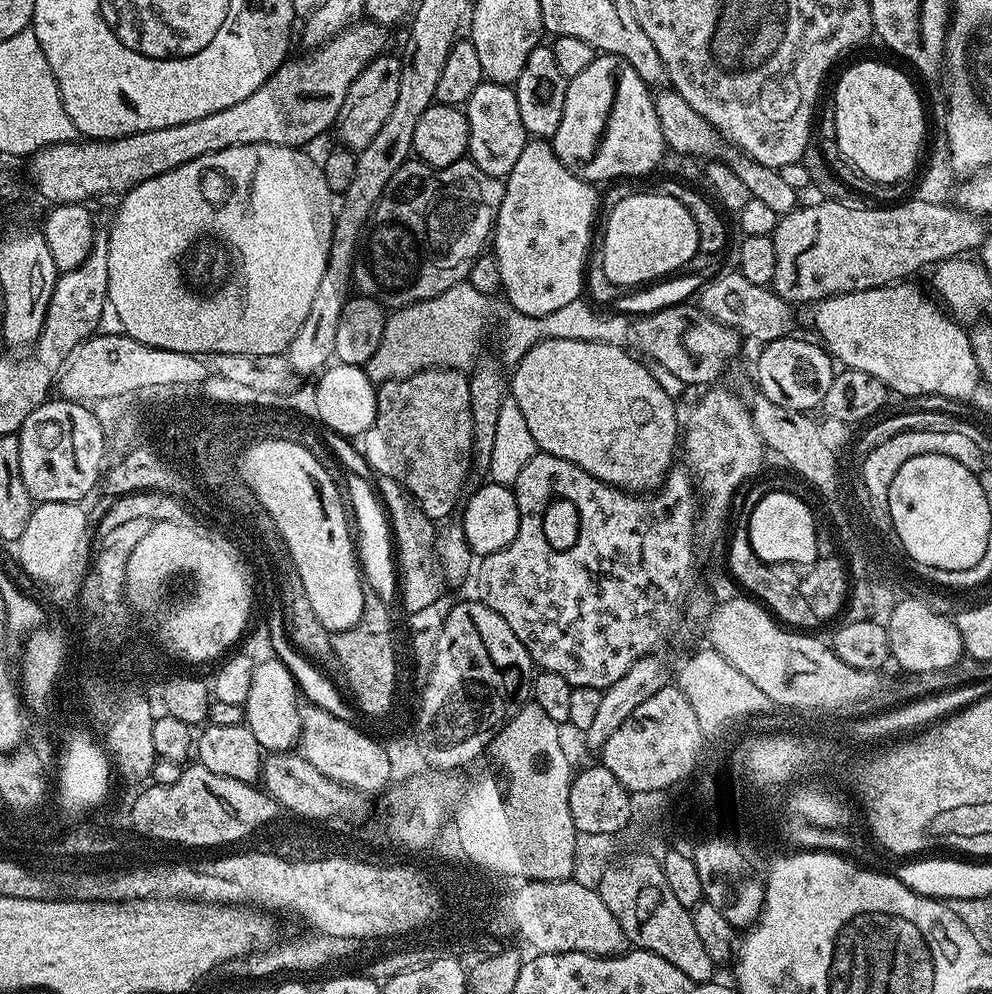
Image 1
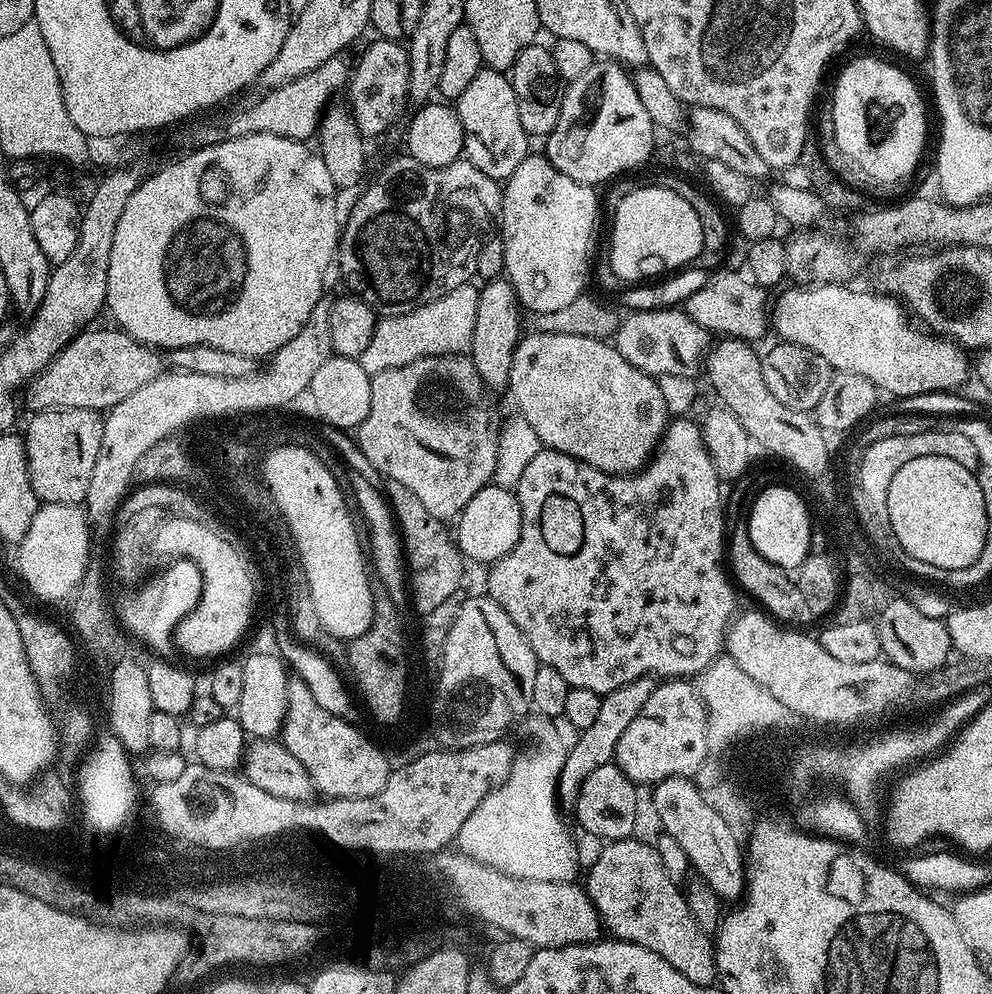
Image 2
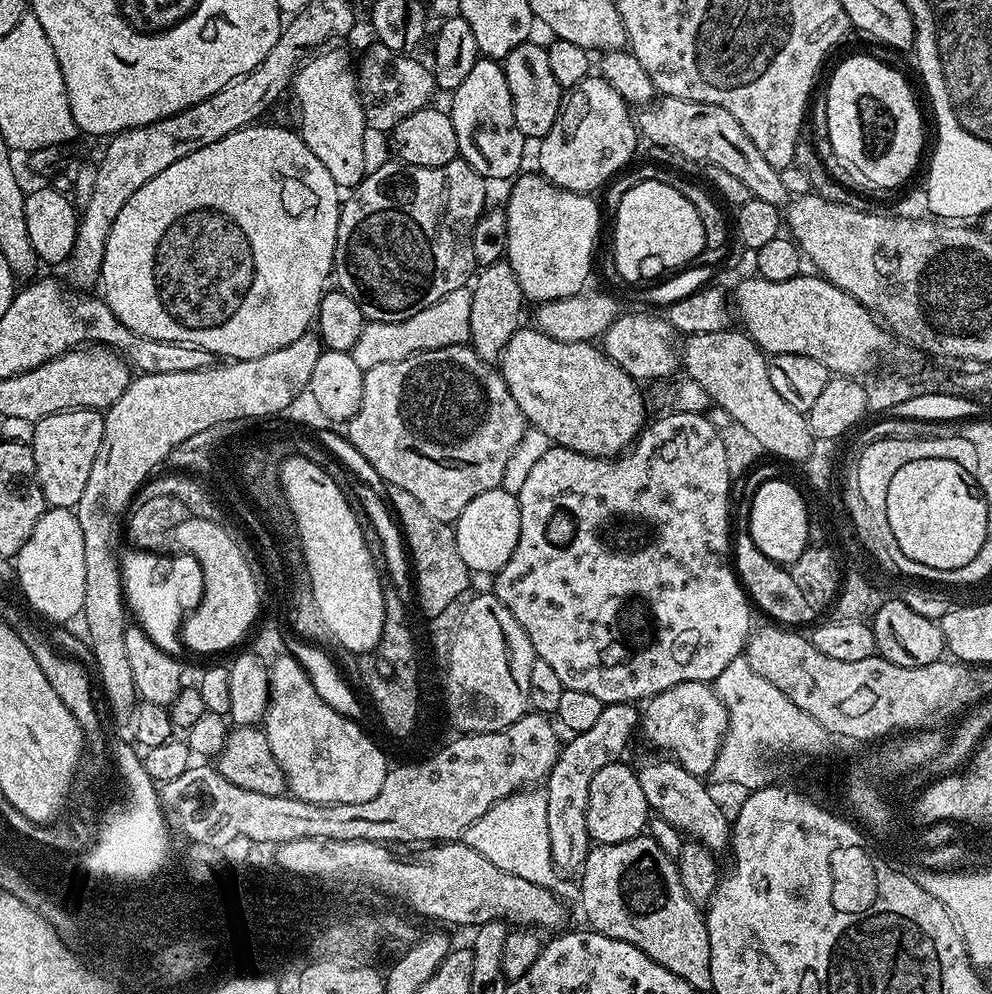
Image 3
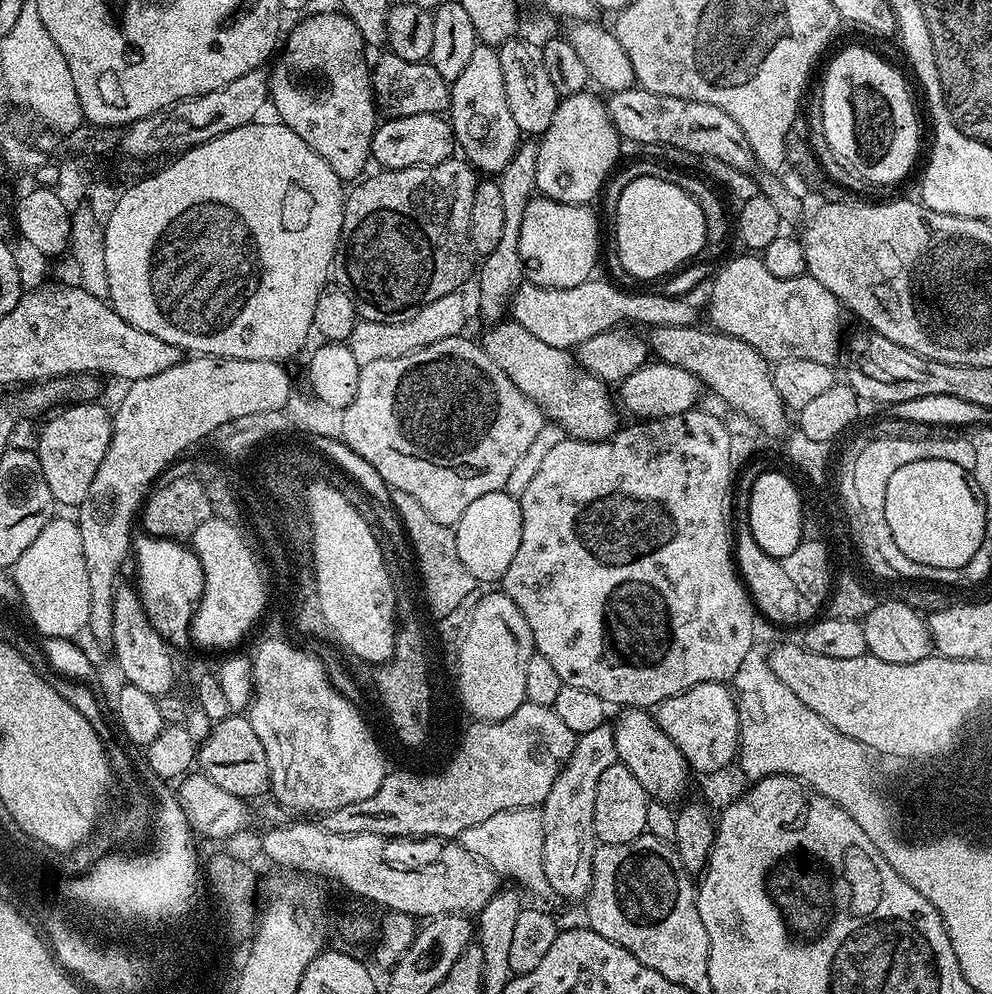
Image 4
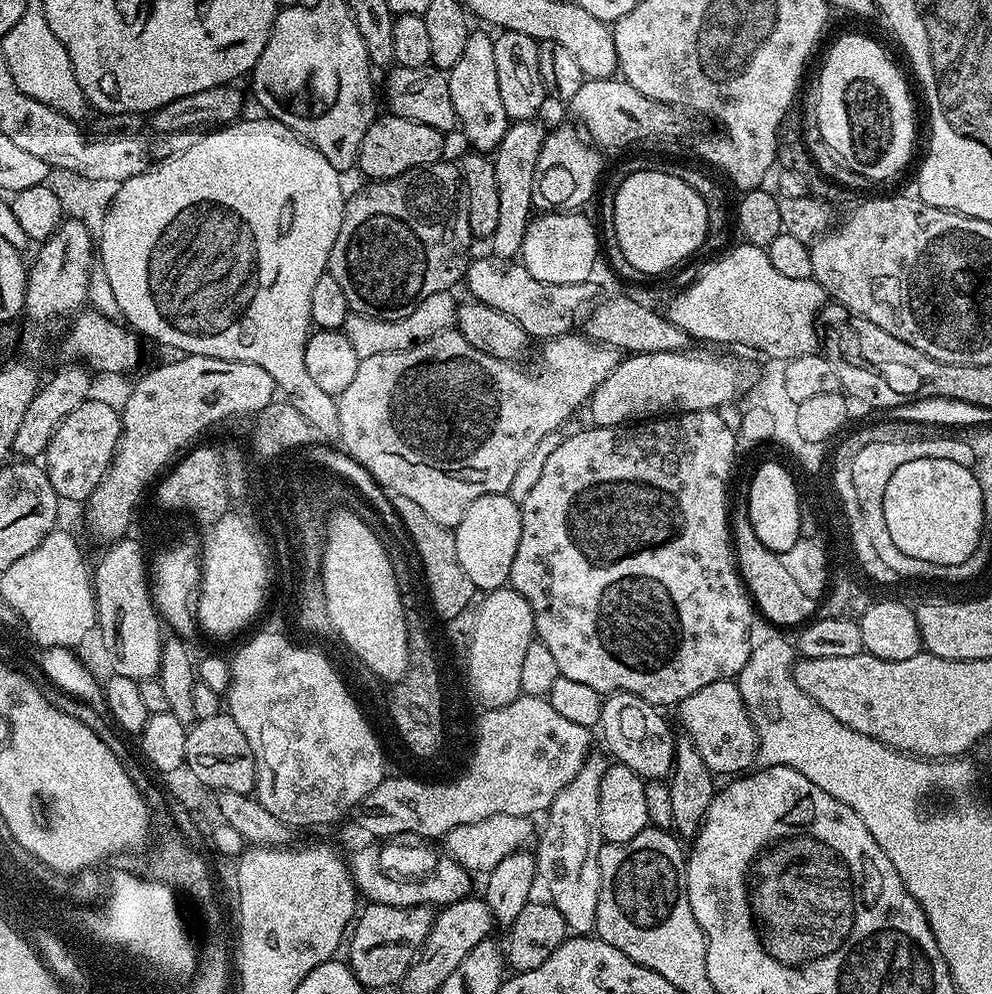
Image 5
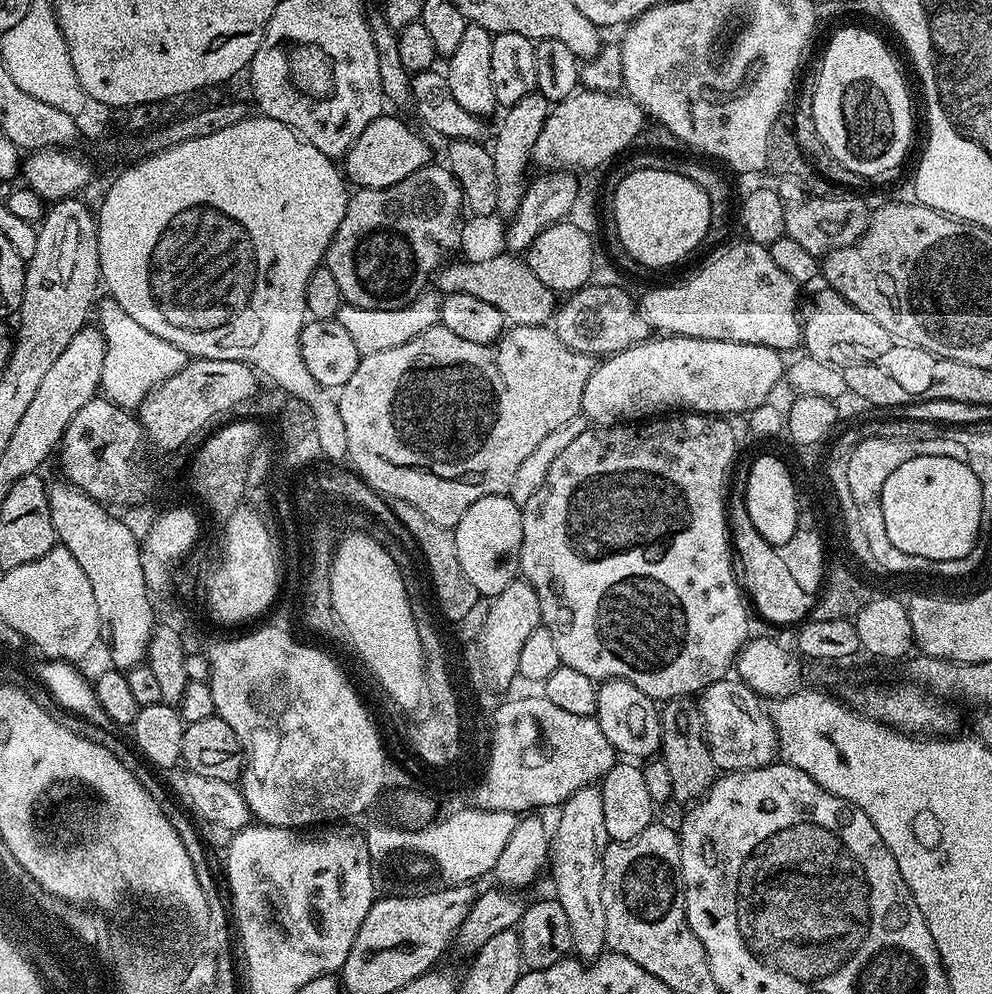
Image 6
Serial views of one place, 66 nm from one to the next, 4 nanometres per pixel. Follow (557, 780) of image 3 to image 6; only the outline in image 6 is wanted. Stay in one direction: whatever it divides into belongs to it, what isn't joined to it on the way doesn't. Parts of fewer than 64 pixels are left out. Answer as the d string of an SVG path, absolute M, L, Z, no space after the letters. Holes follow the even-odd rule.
M589 786L578 790L559 805L559 812L556 829L553 827L550 832L550 869L552 868L552 884L556 887L554 898L570 921L572 952L579 959L591 962L606 948L606 909L602 907L602 874L604 851L608 849L610 841L606 834L606 818L602 815L602 794L599 787Z

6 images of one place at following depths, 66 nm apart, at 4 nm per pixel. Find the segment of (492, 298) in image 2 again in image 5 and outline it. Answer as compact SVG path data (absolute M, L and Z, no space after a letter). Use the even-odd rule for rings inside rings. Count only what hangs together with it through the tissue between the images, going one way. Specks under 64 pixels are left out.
M531 119L509 123L506 134L494 153L494 178L498 178L498 226L490 238L490 252L497 260L511 261L519 257L528 221L534 215L534 170L538 166L538 154L546 135L546 128L536 123L540 122Z

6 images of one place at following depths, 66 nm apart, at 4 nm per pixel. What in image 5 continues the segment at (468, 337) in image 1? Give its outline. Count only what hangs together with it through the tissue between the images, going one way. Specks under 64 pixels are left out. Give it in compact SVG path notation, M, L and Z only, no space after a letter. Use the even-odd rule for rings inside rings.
M451 291L430 294L430 298L426 298L401 320L379 320L350 314L342 329L344 337L350 342L350 346L354 346L354 354L358 354L361 360L370 358L370 354L390 354L412 348L423 340L429 340L434 334L449 331L455 325L458 300L452 295Z

